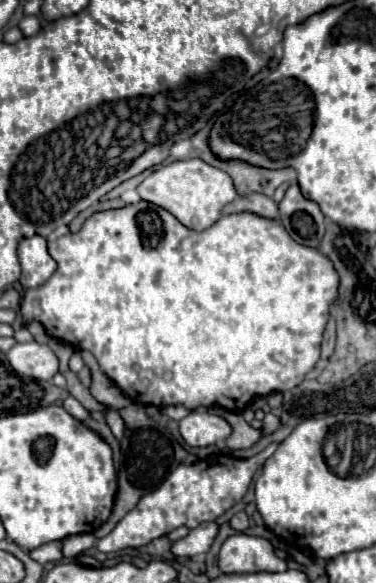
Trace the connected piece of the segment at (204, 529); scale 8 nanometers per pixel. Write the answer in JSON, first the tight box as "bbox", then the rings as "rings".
{"bbox":[173,522,215,558],"rings":[[[205,522],[193,528],[185,538],[173,544],[173,554],[177,558],[193,558],[207,554],[215,540],[215,522]]]}

